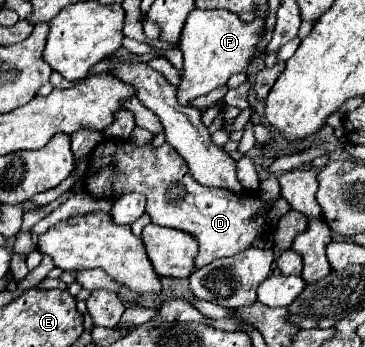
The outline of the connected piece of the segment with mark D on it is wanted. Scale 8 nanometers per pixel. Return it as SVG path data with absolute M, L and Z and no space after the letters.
M123 138L103 140L91 156L89 170L83 178L85 190L95 194L95 198L107 196L123 196L129 190L141 192L147 196L147 214L153 224L179 228L189 232L199 242L199 254L195 258L195 266L201 268L217 258L229 258L237 252L243 252L253 246L257 238L261 238L267 228L267 216L271 208L261 200L259 192L245 190L243 194L235 194L227 188L207 188L201 186L189 174L185 160L177 154L175 148L163 144L153 148L145 146L129 146Z

